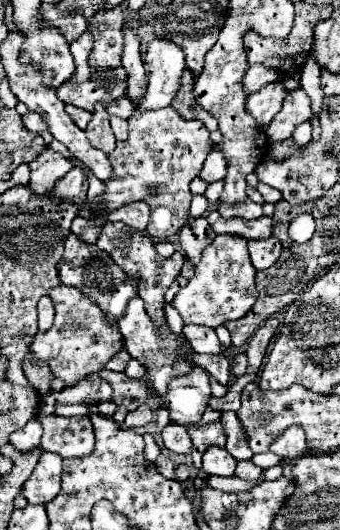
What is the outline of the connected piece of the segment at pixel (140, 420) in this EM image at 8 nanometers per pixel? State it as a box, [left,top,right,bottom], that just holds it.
[125,404,153,428]

